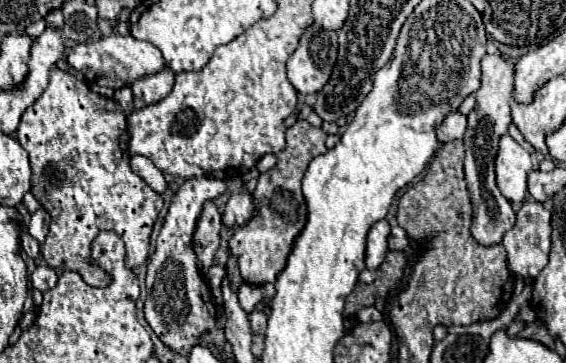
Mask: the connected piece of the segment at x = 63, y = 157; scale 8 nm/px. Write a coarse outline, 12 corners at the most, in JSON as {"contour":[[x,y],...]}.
{"contour":[[53,67],[23,113],[41,255],[105,285],[97,233],[147,249],[163,199],[115,99]]}

